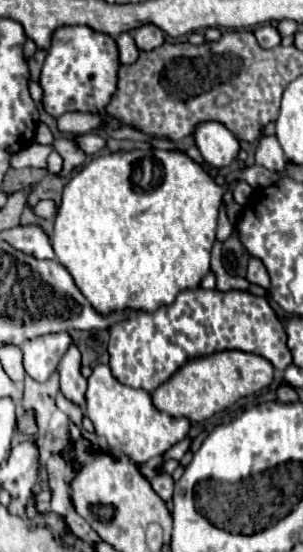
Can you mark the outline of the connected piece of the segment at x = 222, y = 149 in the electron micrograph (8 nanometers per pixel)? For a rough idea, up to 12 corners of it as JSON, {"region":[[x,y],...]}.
{"region":[[219,122],[195,130],[201,156],[215,168],[229,166],[239,140]]}

